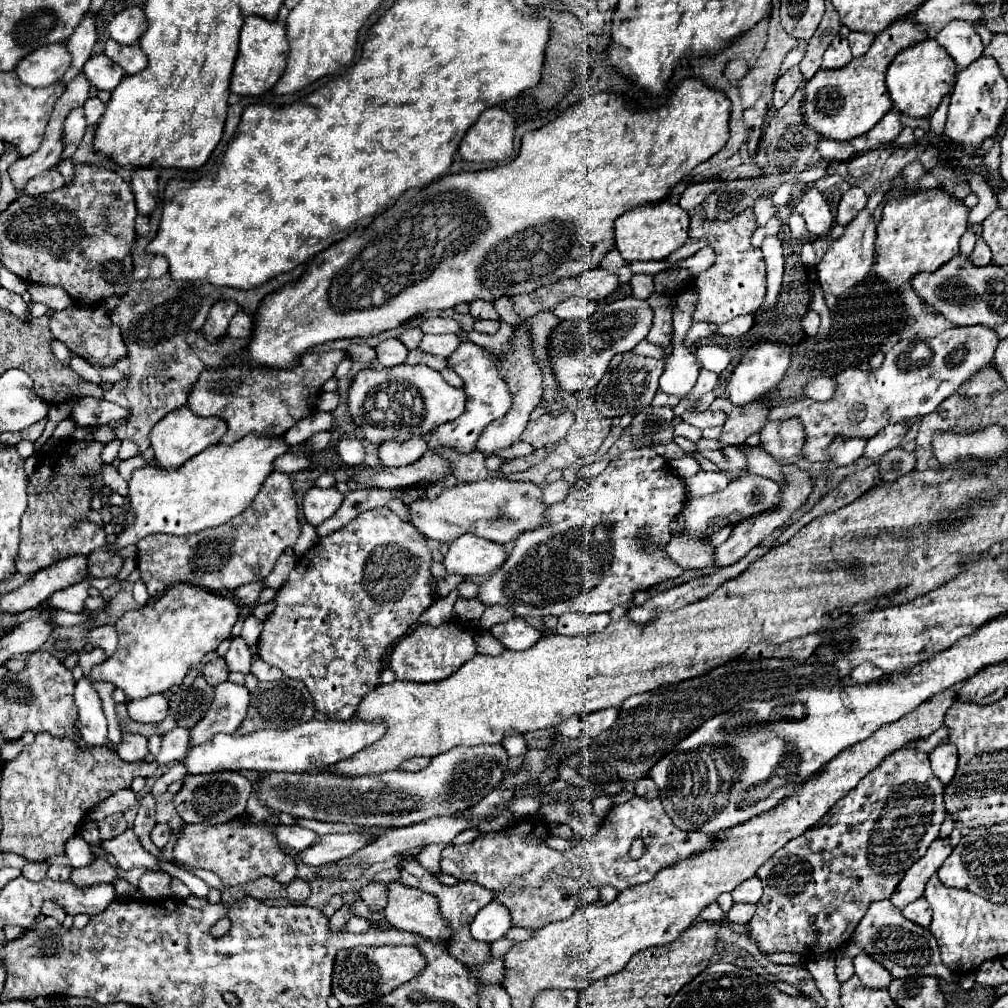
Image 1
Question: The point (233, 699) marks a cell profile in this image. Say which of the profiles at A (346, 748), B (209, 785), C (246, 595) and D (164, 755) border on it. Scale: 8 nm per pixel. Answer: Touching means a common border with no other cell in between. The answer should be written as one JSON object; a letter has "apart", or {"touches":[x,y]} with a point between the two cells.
{"A":{"touches":[212,737]},"B":"apart","C":"apart","D":{"touches":[189,738]}}

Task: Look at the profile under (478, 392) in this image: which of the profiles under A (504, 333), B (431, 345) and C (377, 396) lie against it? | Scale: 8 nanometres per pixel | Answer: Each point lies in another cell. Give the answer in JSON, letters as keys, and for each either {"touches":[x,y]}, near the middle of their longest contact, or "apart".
{"A":{"touches":[479,346]},"B":{"touches":[454,350]},"C":{"touches":[459,416]}}

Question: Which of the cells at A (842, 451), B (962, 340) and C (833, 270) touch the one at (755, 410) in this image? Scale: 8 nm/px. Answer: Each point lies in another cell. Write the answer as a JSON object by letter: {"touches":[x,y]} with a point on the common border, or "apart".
{"A":"apart","B":{"touches":[768,413]},"C":"apart"}

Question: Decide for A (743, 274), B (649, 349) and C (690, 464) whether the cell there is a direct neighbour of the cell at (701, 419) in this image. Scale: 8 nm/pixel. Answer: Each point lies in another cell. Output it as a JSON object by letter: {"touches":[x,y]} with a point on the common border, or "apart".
{"A":"apart","B":"apart","C":"apart"}

